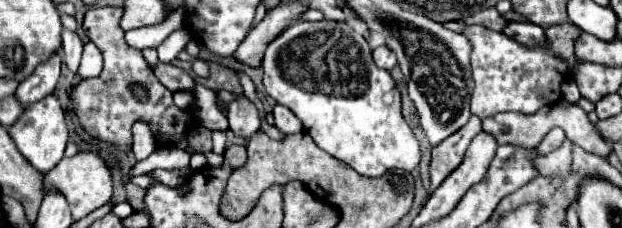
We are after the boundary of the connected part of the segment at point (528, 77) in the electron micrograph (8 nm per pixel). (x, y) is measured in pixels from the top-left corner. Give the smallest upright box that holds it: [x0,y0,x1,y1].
[463,26,569,118]

